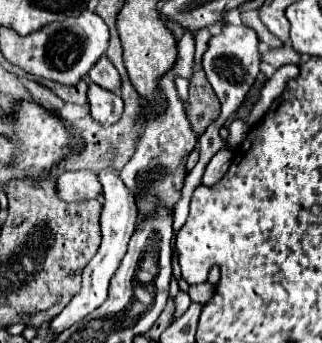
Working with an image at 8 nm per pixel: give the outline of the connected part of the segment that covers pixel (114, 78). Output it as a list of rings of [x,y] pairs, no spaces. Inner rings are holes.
[[[102,56],[92,66],[92,70],[88,72],[88,76],[90,76],[92,82],[96,82],[98,86],[102,86],[106,90],[112,90],[112,92],[118,92],[120,90],[120,76],[118,76],[116,68],[112,66],[112,62],[106,56]]]

